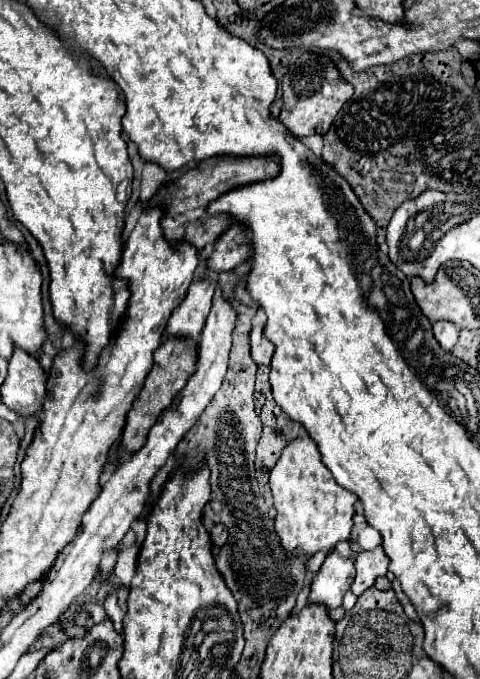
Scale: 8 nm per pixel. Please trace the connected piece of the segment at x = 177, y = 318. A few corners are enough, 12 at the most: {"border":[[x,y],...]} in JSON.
{"border":[[192,281],[168,321],[168,335],[198,339],[214,281]]}

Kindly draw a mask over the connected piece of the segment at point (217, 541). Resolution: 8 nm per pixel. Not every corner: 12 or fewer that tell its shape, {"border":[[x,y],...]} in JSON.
{"border":[[214,525],[210,531],[212,543],[222,547],[228,537],[224,525]]}

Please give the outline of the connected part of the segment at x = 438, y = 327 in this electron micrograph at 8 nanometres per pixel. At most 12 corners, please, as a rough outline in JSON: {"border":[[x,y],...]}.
{"border":[[450,321],[434,323],[434,337],[444,351],[452,351],[458,329]]}

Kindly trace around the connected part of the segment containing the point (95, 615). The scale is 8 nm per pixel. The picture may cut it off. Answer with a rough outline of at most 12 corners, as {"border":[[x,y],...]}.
{"border":[[83,603],[80,607],[94,623],[108,619],[98,603]]}

